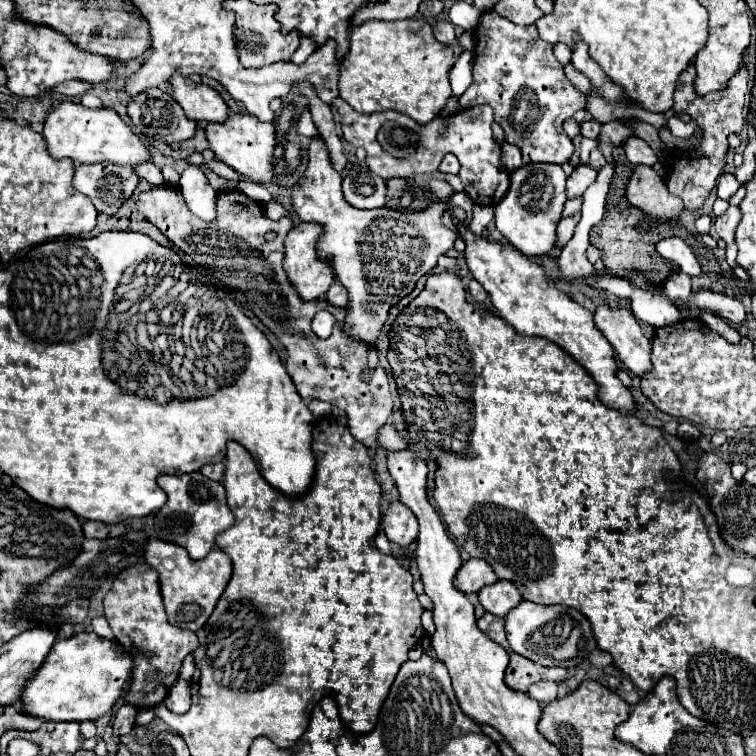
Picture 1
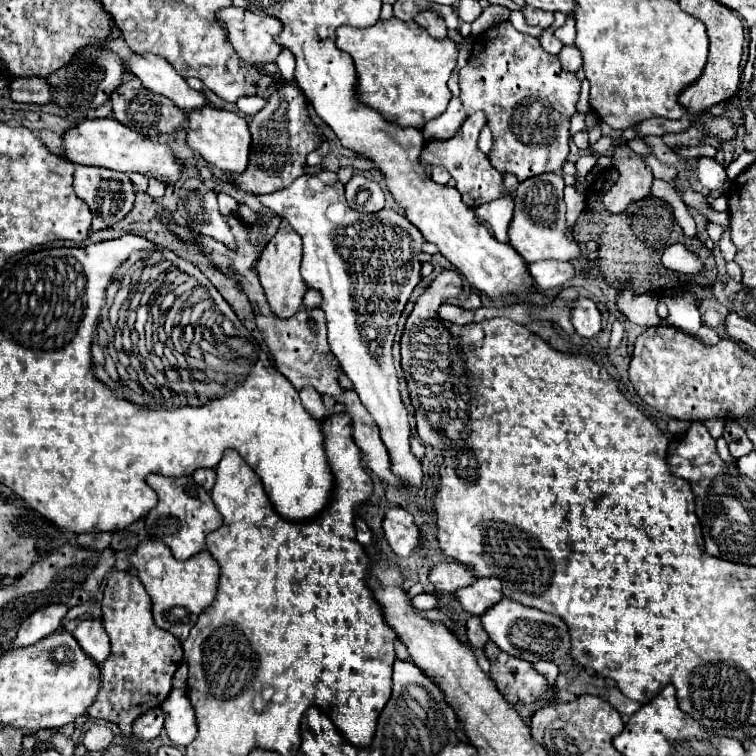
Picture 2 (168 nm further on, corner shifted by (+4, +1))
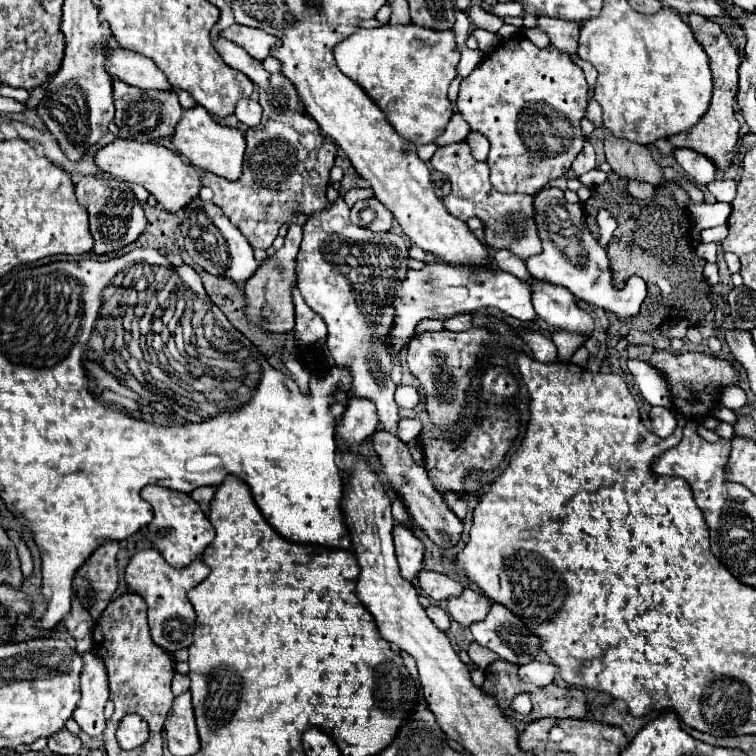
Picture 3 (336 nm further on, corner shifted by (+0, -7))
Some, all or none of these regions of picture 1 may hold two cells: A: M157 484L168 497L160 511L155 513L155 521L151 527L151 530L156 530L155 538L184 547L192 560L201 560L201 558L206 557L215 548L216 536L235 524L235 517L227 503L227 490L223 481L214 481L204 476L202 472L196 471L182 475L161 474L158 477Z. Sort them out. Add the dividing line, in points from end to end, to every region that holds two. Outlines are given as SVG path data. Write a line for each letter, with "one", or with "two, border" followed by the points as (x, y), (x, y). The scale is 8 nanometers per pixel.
A: one

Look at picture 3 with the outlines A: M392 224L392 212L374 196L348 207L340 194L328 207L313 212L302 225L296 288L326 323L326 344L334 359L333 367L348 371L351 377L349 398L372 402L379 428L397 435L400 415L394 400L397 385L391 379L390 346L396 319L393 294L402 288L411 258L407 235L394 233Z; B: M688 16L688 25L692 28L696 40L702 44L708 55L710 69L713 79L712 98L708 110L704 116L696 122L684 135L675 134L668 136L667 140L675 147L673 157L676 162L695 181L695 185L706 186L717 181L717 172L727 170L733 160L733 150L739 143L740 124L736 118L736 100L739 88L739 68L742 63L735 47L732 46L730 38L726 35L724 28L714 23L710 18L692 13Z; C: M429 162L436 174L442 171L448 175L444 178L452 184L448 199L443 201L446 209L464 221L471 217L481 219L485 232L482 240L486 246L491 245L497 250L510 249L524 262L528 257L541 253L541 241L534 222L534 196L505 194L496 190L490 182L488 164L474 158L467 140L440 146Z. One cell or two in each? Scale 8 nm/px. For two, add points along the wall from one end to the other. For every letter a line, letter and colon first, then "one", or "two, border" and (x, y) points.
A: two, border (351, 207), (348, 216), (353, 224), (364, 226), (374, 231), (389, 230)
B: two, border (675, 148), (687, 147), (705, 154), (718, 170)
C: one

